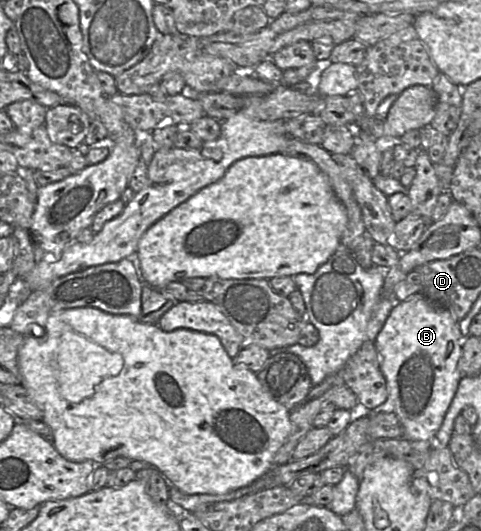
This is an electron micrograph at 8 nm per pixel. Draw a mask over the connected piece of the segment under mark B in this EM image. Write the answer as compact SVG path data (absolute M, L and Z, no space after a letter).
M421 292L406 300L395 302L375 346L380 357L380 368L385 377L390 411L394 411L404 428L404 437L411 441L434 442L462 378L459 361L463 336L458 320L451 312L428 300Z

